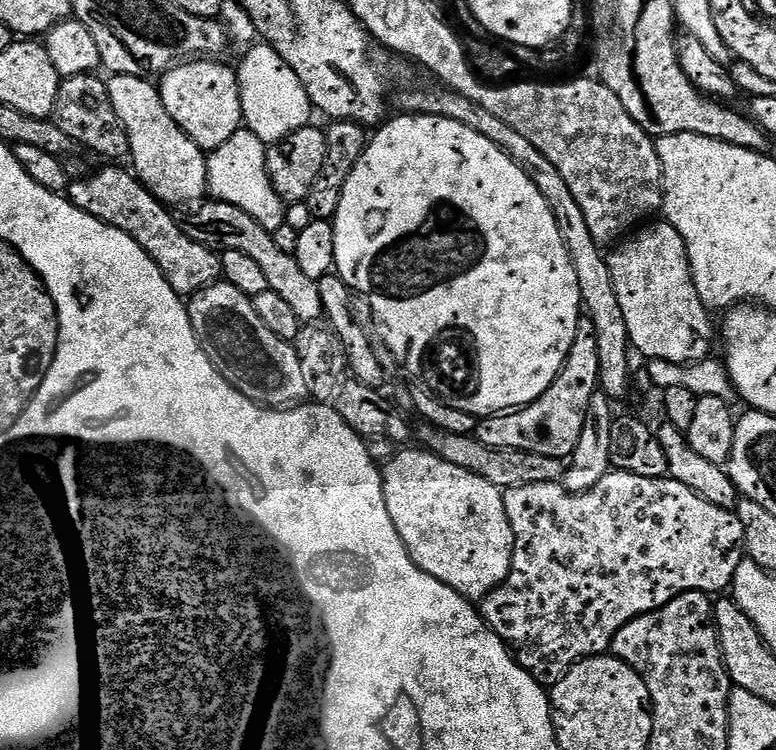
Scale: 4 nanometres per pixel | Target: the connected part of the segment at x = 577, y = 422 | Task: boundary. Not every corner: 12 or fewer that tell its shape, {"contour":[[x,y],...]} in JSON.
{"contour":[[594,322],[533,404],[483,417],[482,446],[571,457],[599,388]]}

